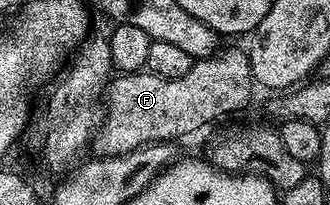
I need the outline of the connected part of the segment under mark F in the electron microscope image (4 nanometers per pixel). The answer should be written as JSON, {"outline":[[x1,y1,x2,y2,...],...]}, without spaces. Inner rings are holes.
{"outline":[[219,49,211,58,200,58,194,67,179,78,161,78,158,74,139,72,115,77,104,91,104,117,102,126,92,139,95,155,107,158,117,154,127,154,141,146,153,146,155,142,173,143,174,138,194,134,217,118,226,118,237,110,242,110,250,102,250,93,256,90,254,73,250,67,250,55,245,49]]}

